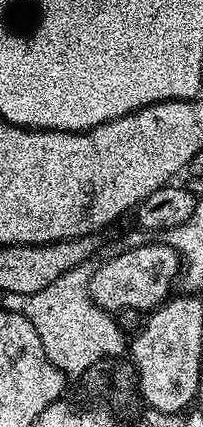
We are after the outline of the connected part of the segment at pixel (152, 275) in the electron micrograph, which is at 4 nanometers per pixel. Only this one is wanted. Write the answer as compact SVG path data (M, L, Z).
M163 241L147 243L144 247L131 247L105 260L99 268L96 266L91 272L91 296L103 311L121 313L125 309L137 309L140 313L150 313L160 303L167 302L178 275L180 278L179 252Z

